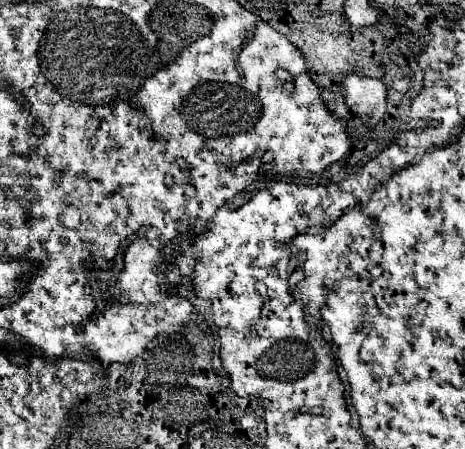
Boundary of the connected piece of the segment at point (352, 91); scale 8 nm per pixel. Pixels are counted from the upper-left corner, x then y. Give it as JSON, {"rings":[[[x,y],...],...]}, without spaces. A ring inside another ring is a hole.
{"rings":[[[350,74],[344,78],[346,104],[352,114],[360,116],[364,124],[376,124],[386,112],[386,94],[388,88],[382,80],[370,76]]]}

